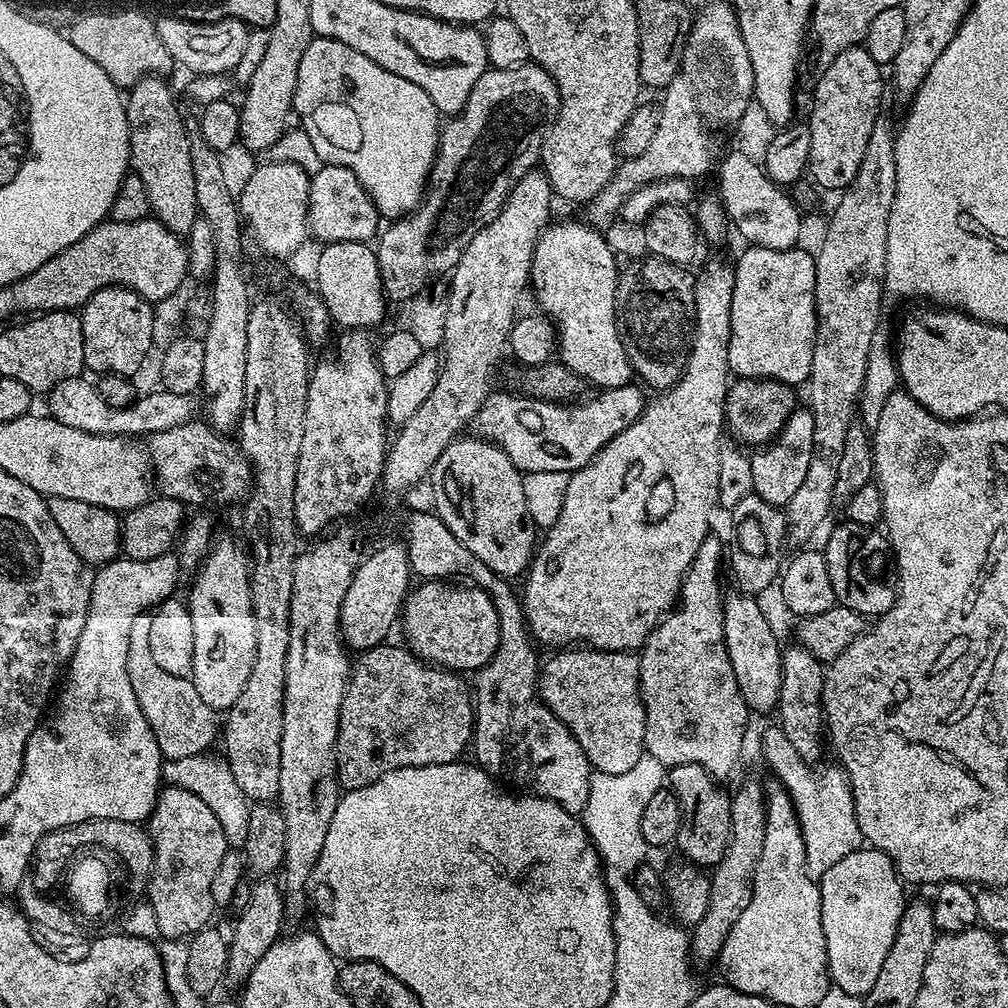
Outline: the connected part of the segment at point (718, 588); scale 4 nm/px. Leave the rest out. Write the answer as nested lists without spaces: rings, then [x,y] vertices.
[[[709,534],[698,546],[698,554],[694,554],[694,562],[690,562],[688,573],[684,576],[684,581],[680,587],[680,598],[675,608],[661,619],[660,624],[653,630],[648,640],[644,643],[640,657],[640,699],[644,702],[644,713],[646,714],[646,734],[644,735],[644,747],[647,755],[658,758],[665,766],[674,764],[697,764],[702,766],[711,776],[723,778],[728,776],[736,768],[736,763],[740,760],[740,751],[744,748],[744,735],[748,732],[748,716],[750,709],[742,698],[738,690],[738,678],[734,674],[734,666],[730,666],[730,654],[726,650],[724,641],[724,598],[726,588],[720,585],[720,563],[726,560],[726,548],[716,537],[716,534]]]

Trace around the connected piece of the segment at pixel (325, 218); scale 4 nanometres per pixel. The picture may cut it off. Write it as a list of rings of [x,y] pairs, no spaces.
[[[324,164],[317,172],[311,173],[308,181],[308,226],[313,237],[317,236],[324,244],[368,242],[377,235],[380,223],[380,213],[353,172],[342,166]]]

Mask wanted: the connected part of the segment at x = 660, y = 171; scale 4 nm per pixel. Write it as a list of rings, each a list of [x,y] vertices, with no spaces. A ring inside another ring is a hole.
[[[677,78],[663,89],[664,101],[659,101],[660,118],[658,120],[658,134],[654,134],[650,146],[642,150],[640,156],[625,159],[617,167],[616,175],[593,200],[587,201],[586,209],[596,220],[608,220],[621,211],[624,200],[634,194],[640,187],[653,183],[655,180],[686,179],[695,181],[695,176],[704,176],[717,163],[716,144],[708,133],[709,125],[705,117],[700,115],[696,107],[696,90],[691,79]]]

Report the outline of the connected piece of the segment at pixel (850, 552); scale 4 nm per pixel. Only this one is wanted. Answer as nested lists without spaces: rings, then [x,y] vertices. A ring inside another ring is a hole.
[[[843,522],[828,536],[822,545],[826,558],[826,570],[830,570],[830,586],[834,586],[836,603],[841,608],[849,608],[865,618],[879,618],[892,609],[896,601],[896,590],[891,583],[883,584],[868,573],[864,559],[872,556],[880,547],[885,547],[886,540],[879,531],[863,524]]]

